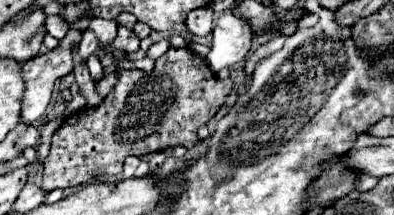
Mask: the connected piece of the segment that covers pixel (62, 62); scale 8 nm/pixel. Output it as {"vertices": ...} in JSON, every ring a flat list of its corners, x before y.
{"vertices":[[70,29,68,37,58,43,56,49,38,55,22,65,22,75,26,81,26,91,22,99,22,121,32,123,40,119,50,103,54,83,72,73,72,45,82,37,80,31]]}

